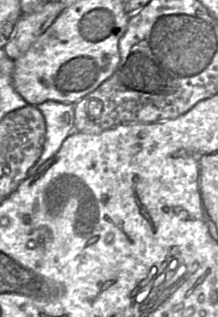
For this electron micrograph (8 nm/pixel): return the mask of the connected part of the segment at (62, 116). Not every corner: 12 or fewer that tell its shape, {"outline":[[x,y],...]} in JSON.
{"outline":[[49,100],[37,108],[45,119],[34,175],[74,131],[74,104]]}

